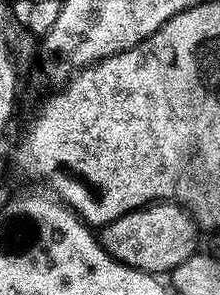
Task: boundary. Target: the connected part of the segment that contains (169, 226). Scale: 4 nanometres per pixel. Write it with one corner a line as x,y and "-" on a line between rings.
157,202
103,225
98,232
98,244
112,260
127,268
149,274
171,274
197,251
196,232
197,227
179,205

